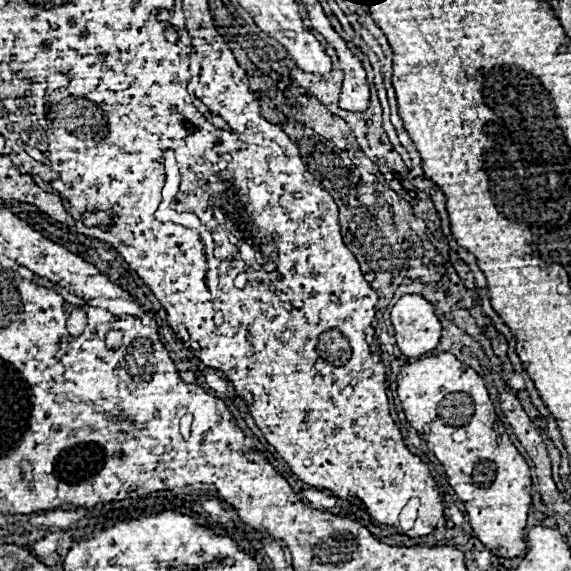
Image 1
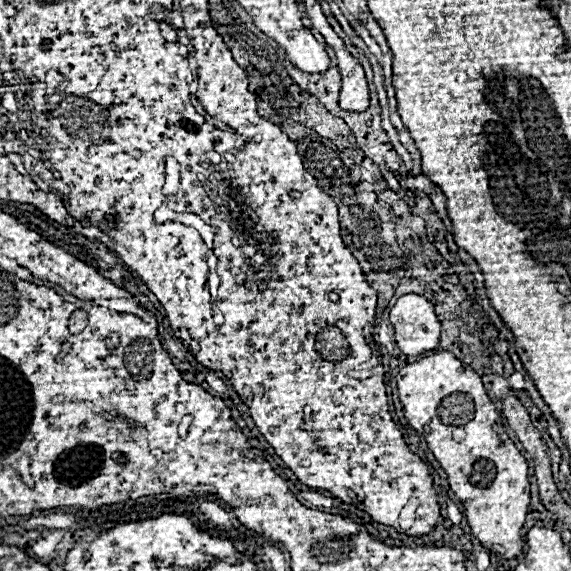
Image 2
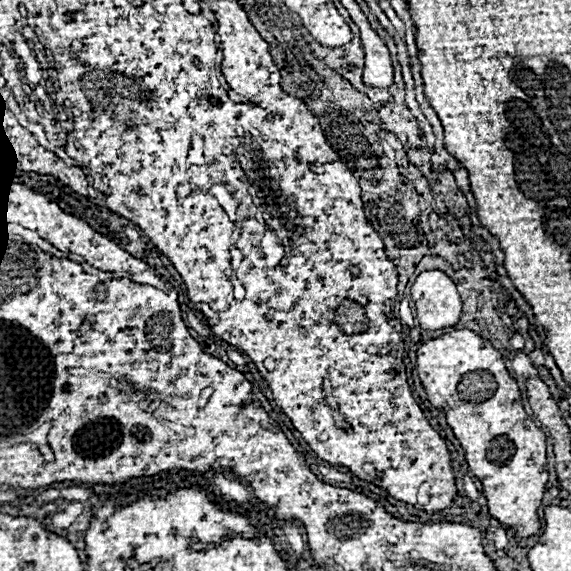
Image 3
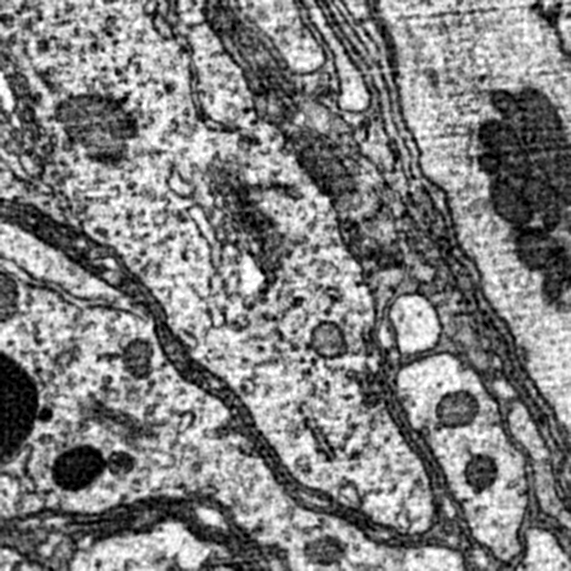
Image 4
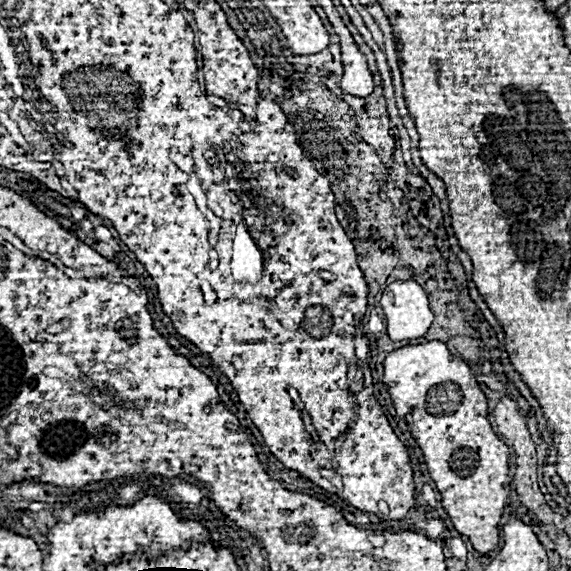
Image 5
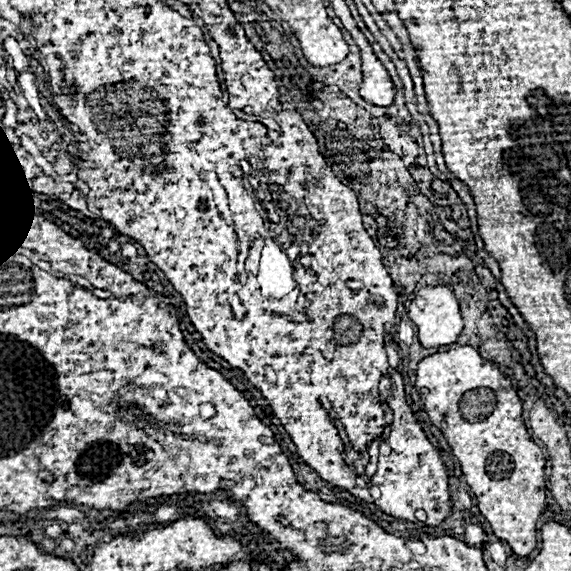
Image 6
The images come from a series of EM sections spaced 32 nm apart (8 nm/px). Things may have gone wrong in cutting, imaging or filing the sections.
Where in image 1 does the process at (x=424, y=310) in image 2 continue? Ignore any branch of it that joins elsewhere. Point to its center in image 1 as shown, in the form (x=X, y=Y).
(x=417, y=328)

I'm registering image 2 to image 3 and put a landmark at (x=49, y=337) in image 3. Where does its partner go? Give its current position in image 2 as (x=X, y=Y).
(x=28, y=366)

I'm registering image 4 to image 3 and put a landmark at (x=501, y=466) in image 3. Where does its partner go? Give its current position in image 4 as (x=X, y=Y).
(x=482, y=489)

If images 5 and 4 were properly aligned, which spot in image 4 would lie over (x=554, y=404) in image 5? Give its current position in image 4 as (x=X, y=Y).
(x=567, y=409)

